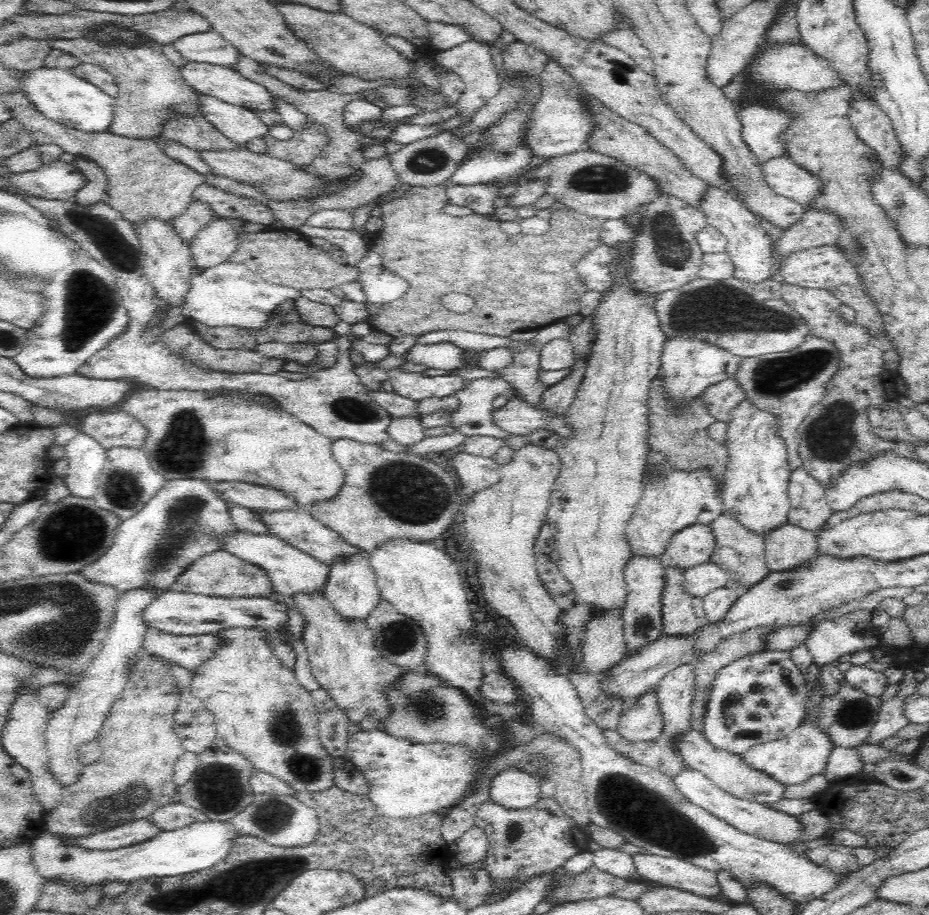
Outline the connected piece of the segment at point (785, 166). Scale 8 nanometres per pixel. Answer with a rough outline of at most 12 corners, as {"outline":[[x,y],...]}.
{"outline":[[790,157],[761,165],[776,194],[806,208],[820,196],[822,179]]}

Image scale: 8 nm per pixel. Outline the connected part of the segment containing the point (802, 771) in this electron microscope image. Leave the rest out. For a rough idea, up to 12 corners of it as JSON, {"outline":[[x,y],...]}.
{"outline":[[820,677],[792,734],[743,752],[781,784],[825,774],[834,750],[815,724],[826,696]]}

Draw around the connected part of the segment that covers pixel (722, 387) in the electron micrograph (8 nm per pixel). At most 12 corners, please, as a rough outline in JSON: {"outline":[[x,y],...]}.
{"outline":[[732,377],[708,386],[702,397],[716,421],[729,423],[746,393]]}

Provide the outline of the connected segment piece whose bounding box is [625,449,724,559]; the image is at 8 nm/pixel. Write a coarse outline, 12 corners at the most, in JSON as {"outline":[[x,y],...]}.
{"outline":[[650,449],[643,495],[625,534],[660,559],[675,532],[723,513],[708,469],[674,469]]}

